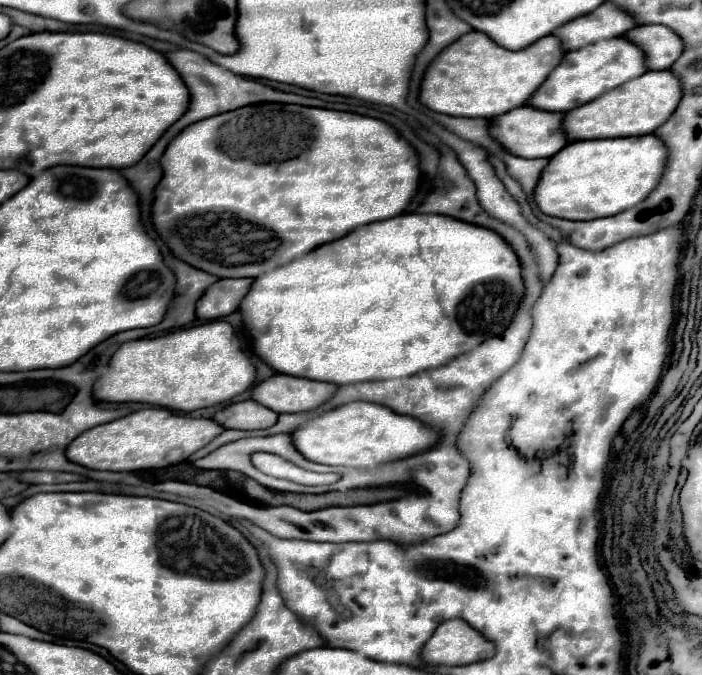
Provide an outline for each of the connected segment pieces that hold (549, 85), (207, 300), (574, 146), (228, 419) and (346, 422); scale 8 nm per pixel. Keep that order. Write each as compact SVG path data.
M621 36L601 40L589 44L587 48L569 50L567 56L563 56L563 64L559 64L559 68L555 68L555 72L547 76L547 80L535 90L535 96L531 96L527 104L531 104L531 108L543 108L547 112L569 112L645 72L645 56L635 44Z
M237 278L237 280L217 280L203 292L197 300L195 314L201 320L217 320L229 316L239 308L241 298L247 294L251 286L251 278Z
M653 136L611 138L611 140L581 140L571 142L563 152L549 158L541 180L535 186L535 202L547 216L567 220L595 220L619 214L643 202L659 184L667 162L665 144Z
M243 400L217 410L213 420L223 428L259 430L259 428L273 426L277 422L277 414L253 400Z
M351 402L339 408L321 412L291 432L295 448L311 462L349 468L373 468L385 462L401 460L431 448L437 442L437 432L411 416L399 416L387 406L371 402Z

